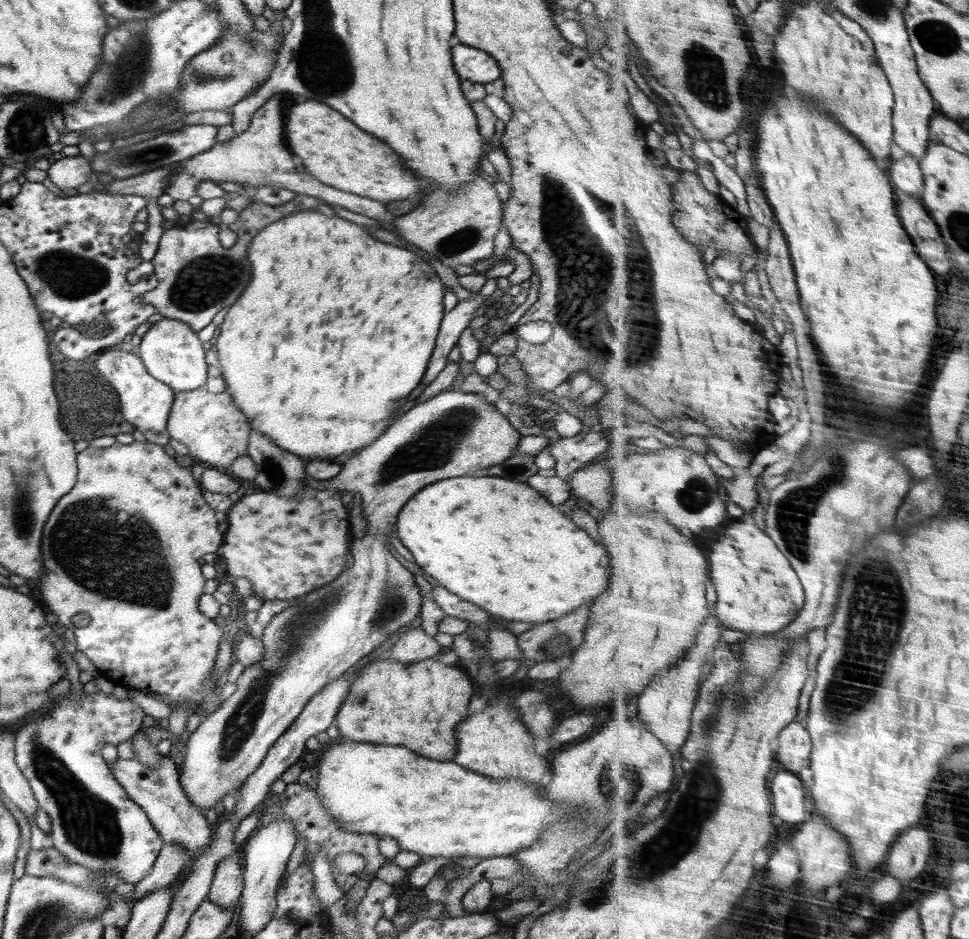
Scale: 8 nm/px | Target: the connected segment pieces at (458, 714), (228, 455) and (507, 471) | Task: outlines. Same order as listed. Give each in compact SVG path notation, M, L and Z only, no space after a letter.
M387 654L363 666L348 689L348 697L338 709L336 722L338 730L346 740L392 744L414 750L416 754L430 760L452 760L458 748L456 726L468 716L468 702L472 699L472 684L465 670L459 666L444 665L437 657L430 657L412 666L392 661Z
M205 386L191 391L178 391L174 395L167 420L171 438L188 447L189 456L209 468L225 470L238 459L247 455L250 423L246 415L234 404L227 391L211 393Z
M518 450L510 456L508 461L486 468L484 472L478 472L478 476L500 476L514 482L526 482L539 469L535 464L536 454L524 454Z

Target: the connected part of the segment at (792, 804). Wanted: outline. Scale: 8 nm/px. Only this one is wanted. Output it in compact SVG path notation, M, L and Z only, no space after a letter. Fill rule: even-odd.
M779 767L774 775L772 790L775 815L783 821L804 822L806 818L806 788L803 779L786 768Z

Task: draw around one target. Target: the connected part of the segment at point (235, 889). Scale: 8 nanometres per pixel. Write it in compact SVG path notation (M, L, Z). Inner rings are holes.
M233 854L221 860L215 868L208 898L216 906L233 910L242 898L244 880L242 866L238 863L240 854Z

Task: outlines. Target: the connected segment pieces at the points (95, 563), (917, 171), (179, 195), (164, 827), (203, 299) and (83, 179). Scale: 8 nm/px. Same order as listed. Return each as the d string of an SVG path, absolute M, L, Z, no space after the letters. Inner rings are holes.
M118 441L114 445L106 448L87 447L78 453L78 482L72 488L72 492L68 492L52 510L46 526L44 526L44 536L42 536L42 556L44 556L44 572L41 576L40 592L45 600L45 609L51 616L53 622L62 625L67 629L70 638L77 644L77 650L86 654L90 662L96 666L96 670L102 676L112 680L115 683L124 683L127 686L136 685L143 687L152 693L170 697L172 702L184 703L184 701L198 702L204 716L216 711L219 706L220 696L216 694L215 684L206 684L216 657L219 655L219 644L225 634L225 628L219 620L206 617L198 609L198 600L204 594L204 585L207 581L202 575L201 565L198 560L204 554L212 554L216 552L222 544L223 534L218 529L218 519L216 519L216 510L212 509L204 500L201 486L198 481L192 477L191 467L180 467L174 458L164 451L164 447L151 442L134 441L131 444L122 444ZM88 536L98 536L98 544L100 544L100 552L94 552L94 546L88 542ZM78 612L86 612L90 615L90 623L84 627L75 627L72 618Z
M913 154L896 160L896 164L892 166L892 181L900 192L906 192L910 197L921 198L926 185L922 163Z
M277 92L272 98L268 99L252 116L249 129L235 135L229 141L212 145L206 152L183 160L173 168L170 177L170 184L166 185L166 196L170 196L174 201L188 201L189 198L196 196L198 184L202 181L212 181L214 184L220 182L232 182L236 185L248 184L248 186L272 186L273 188L284 188L292 190L296 194L306 194L306 196L316 196L322 198L328 204L342 206L346 210L352 210L356 214L364 214L368 218L384 220L384 222L394 222L396 218L376 200L372 198L362 198L350 192L336 190L332 186L326 186L318 182L312 176L302 176L304 172L296 170L294 158L288 152L288 146L282 136L286 118L282 114L282 96L284 92Z
M170 756L162 757L155 769L143 765L136 758L126 760L118 757L113 763L107 762L107 765L130 800L144 810L165 845L171 842L181 844L185 848L187 862L195 862L201 854L207 852L213 841L214 828L200 809L186 799L179 781L177 764Z
M252 202L238 216L240 238L232 248L223 248L218 240L220 228L216 221L199 215L164 230L158 250L151 262L154 265L156 288L141 295L162 317L184 322L192 331L206 328L222 308L234 304L252 278L252 266L246 250L252 238L270 222L280 220L282 214L274 207ZM272 214L272 216L268 216Z
M65 156L50 164L47 177L59 189L77 189L80 185L90 182L92 176L91 162L83 157Z

